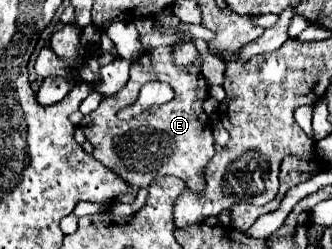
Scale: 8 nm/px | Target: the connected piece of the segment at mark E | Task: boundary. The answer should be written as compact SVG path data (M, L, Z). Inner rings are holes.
M171 46L145 50L137 60L133 60L127 86L113 98L103 98L95 112L83 116L81 128L85 132L85 138L93 144L93 156L131 184L131 192L123 194L119 202L131 204L141 188L149 188L155 176L165 174L187 180L189 188L197 192L205 188L201 172L215 154L215 140L211 134L209 116L203 112L203 102L209 96L209 84L201 72L201 64L203 58L197 56L197 62L187 68L179 68L173 62ZM151 80L167 82L175 92L173 100L163 106L151 106L135 118L119 120L117 112L131 106L137 100L143 84Z

